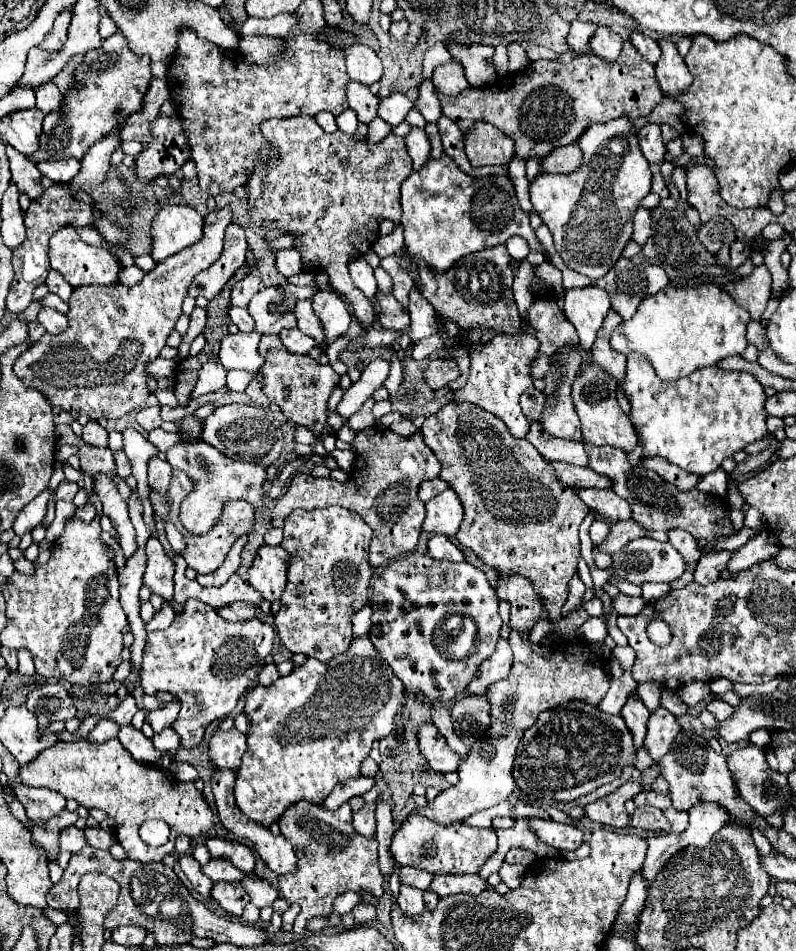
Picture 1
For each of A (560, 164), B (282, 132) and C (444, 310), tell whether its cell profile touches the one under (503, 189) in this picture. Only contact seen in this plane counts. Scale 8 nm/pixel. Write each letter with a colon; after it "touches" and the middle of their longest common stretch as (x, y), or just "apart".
A: apart
B: touches (400, 196)
C: touches (456, 261)

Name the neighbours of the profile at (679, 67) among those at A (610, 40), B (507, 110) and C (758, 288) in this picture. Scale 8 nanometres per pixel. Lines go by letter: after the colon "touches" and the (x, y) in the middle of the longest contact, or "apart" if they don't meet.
A: apart
B: touches (657, 79)
C: apart

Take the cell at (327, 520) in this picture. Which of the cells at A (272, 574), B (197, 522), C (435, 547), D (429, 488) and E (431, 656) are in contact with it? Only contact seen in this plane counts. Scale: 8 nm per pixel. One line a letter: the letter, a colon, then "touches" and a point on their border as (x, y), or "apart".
A: touches (286, 569)
B: apart
C: apart
D: apart
E: touches (368, 587)

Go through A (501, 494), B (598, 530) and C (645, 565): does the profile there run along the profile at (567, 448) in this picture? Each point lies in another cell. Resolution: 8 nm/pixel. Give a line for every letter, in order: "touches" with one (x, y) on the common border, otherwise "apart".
A: touches (536, 449)
B: apart
C: apart

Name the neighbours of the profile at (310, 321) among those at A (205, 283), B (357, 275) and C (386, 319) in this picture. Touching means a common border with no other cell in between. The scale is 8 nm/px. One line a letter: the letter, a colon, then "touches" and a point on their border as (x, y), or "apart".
A: apart
B: apart
C: apart

